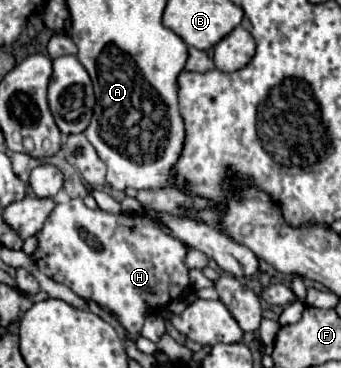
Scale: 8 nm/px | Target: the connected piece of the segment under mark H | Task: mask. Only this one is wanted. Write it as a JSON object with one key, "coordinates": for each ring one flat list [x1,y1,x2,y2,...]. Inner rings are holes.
{"coordinates":[[73,198,53,208,35,238,37,248,29,256,33,264,51,280,69,286,77,296,109,308,133,336,141,332,147,314,193,294,185,264,187,246,165,234,145,214,109,214,101,208,91,210,81,198]]}

